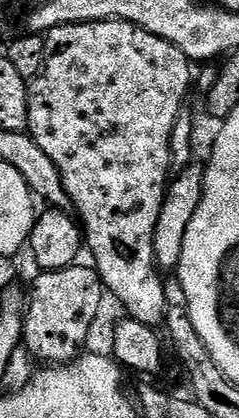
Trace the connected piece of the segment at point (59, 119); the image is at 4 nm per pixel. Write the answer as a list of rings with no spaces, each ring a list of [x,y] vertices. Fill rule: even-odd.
[[[126,21],[60,25],[49,30],[45,46],[49,56],[43,71],[29,85],[27,132],[43,147],[63,179],[102,286],[113,292],[128,316],[139,323],[160,326],[165,320],[165,281],[155,259],[155,223],[159,223],[159,211],[171,180],[169,144],[176,116],[186,104],[189,85],[191,89],[191,62],[167,39]]]

